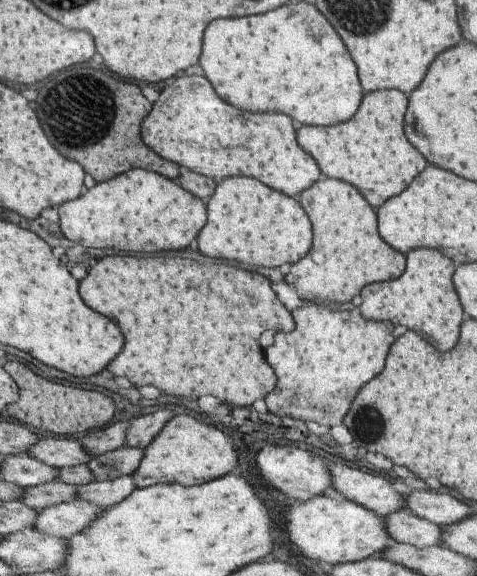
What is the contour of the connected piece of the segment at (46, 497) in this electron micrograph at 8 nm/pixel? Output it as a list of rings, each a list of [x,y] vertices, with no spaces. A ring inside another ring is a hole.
[[[55,479],[43,485],[25,488],[25,493],[19,501],[23,505],[39,511],[73,500],[76,497],[76,492],[77,486]]]

